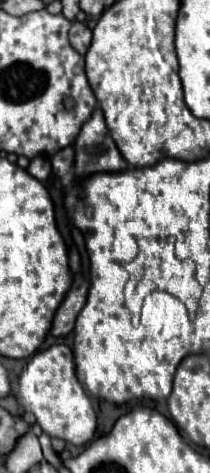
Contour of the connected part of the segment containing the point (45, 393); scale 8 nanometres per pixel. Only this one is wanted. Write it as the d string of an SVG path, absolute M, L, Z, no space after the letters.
M53 345L45 351L37 351L31 357L19 377L19 403L33 411L41 429L51 437L79 447L89 443L95 435L97 415L85 389L77 381L73 353L67 345Z

